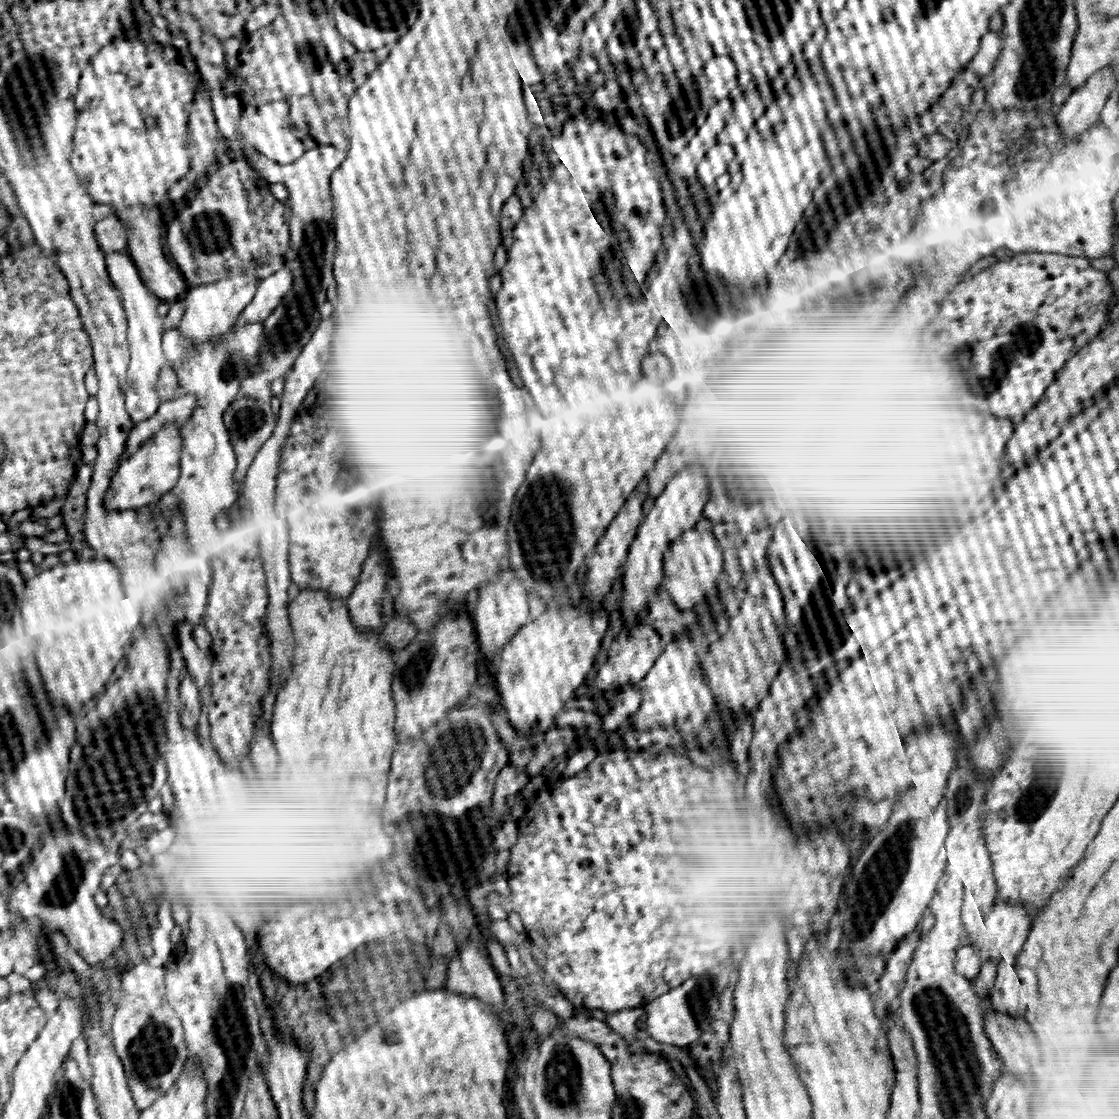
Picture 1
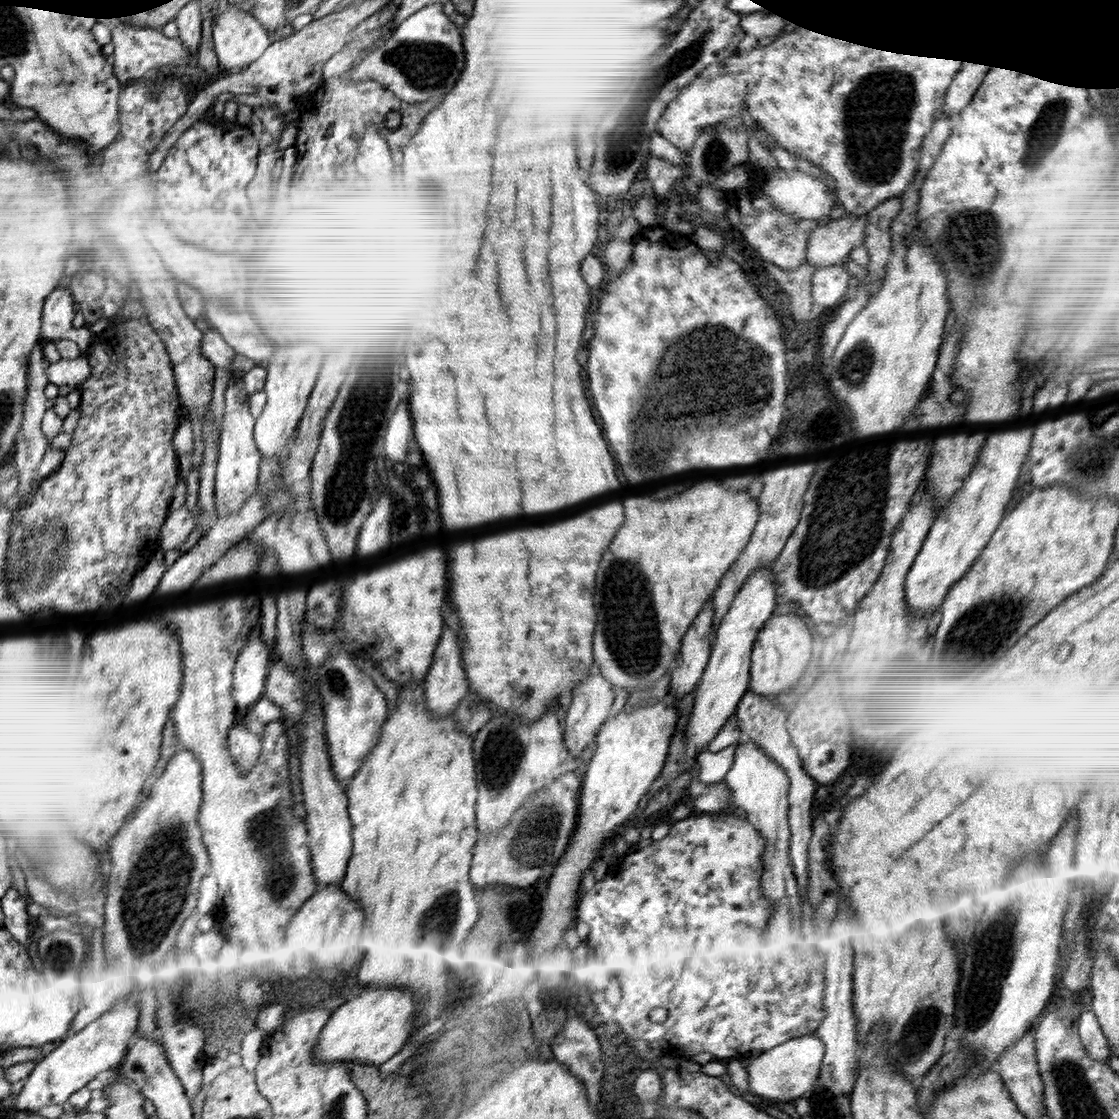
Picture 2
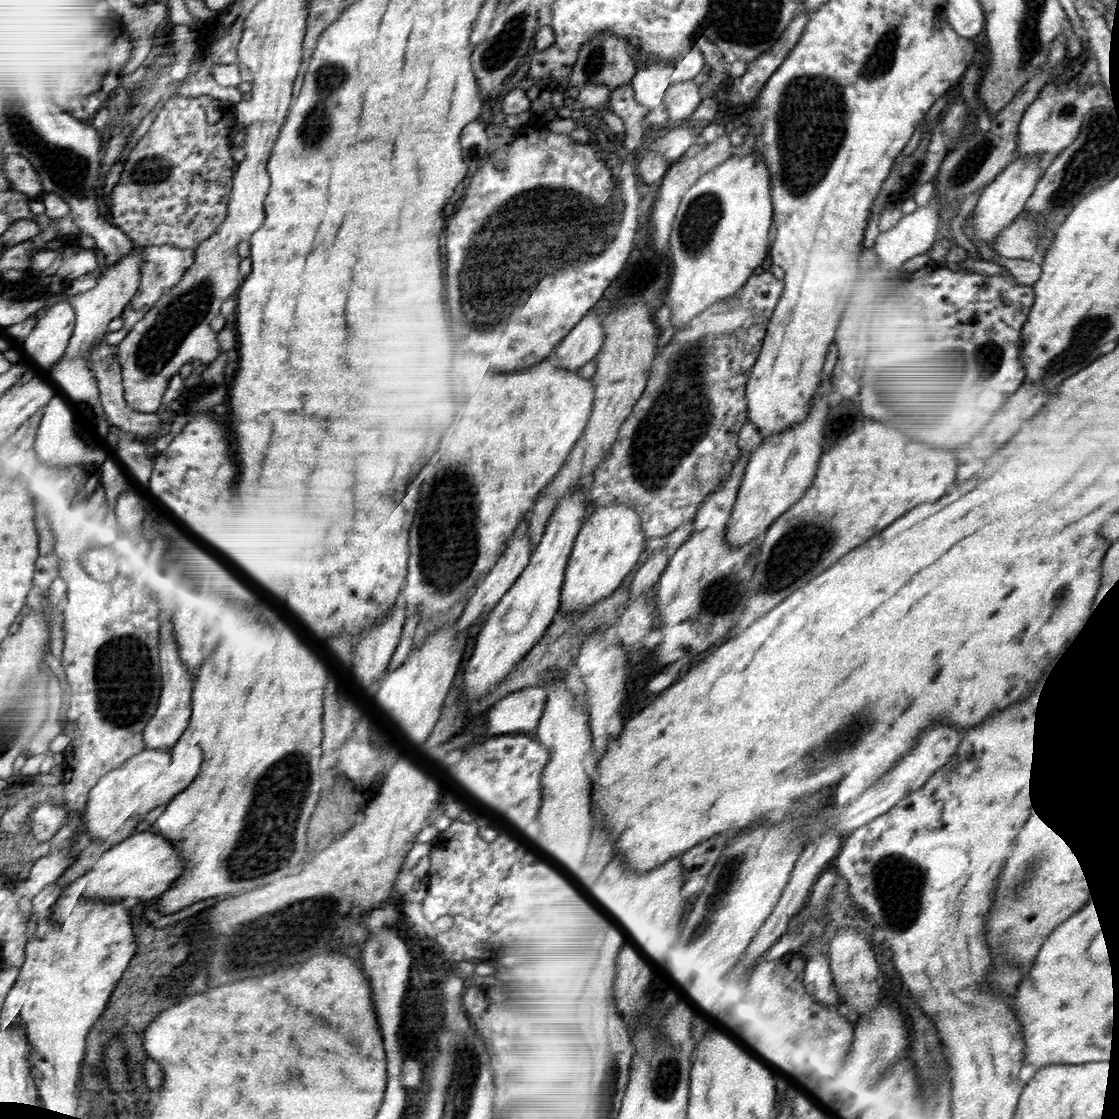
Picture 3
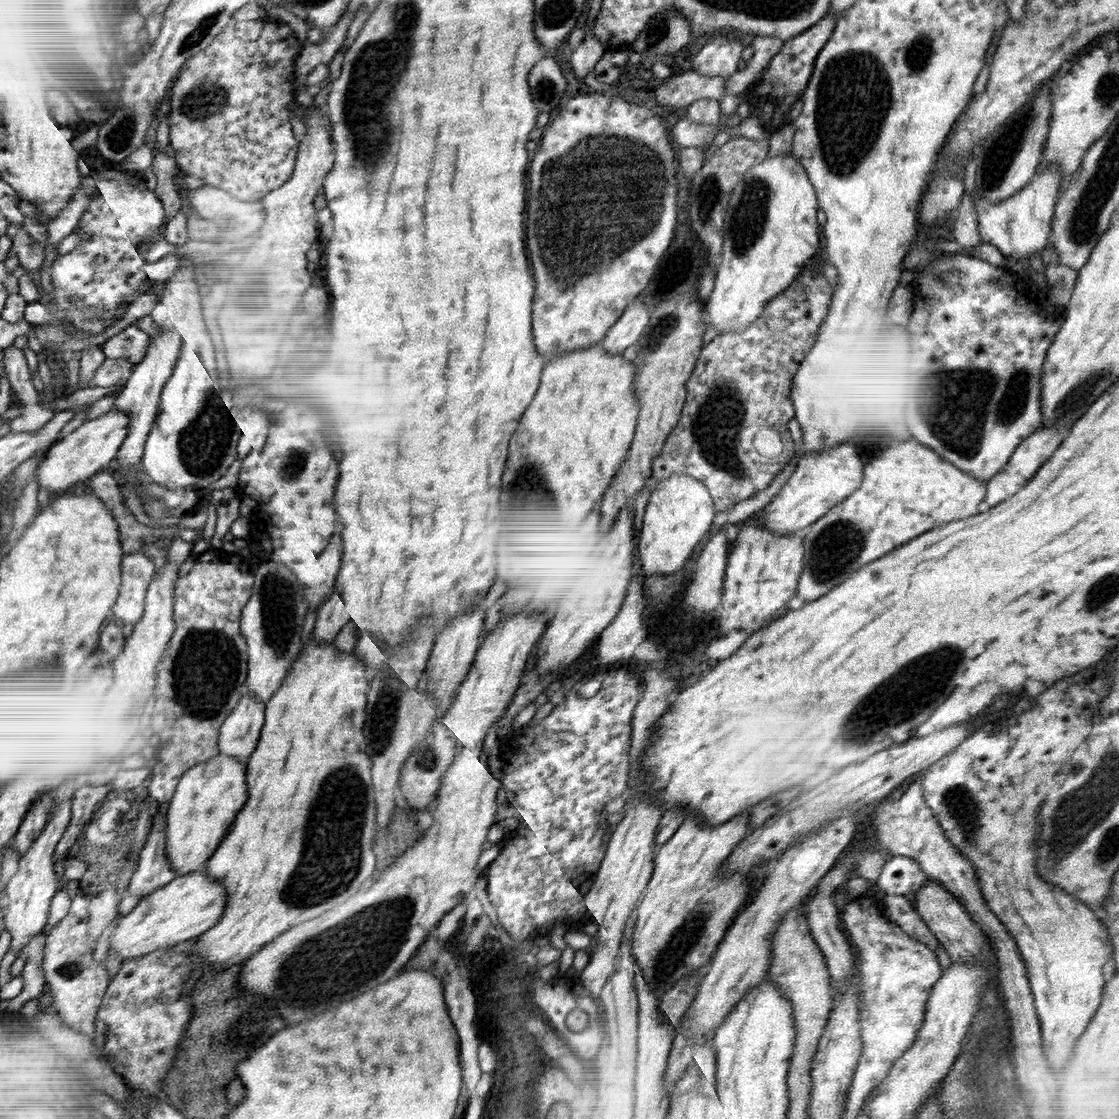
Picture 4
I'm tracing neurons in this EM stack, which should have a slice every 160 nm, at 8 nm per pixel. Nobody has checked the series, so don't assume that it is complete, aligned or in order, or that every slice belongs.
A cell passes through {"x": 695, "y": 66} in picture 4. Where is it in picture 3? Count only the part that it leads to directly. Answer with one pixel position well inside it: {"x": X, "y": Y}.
{"x": 658, "y": 85}

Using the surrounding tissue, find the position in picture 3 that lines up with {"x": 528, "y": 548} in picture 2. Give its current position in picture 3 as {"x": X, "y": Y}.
{"x": 337, "y": 454}

